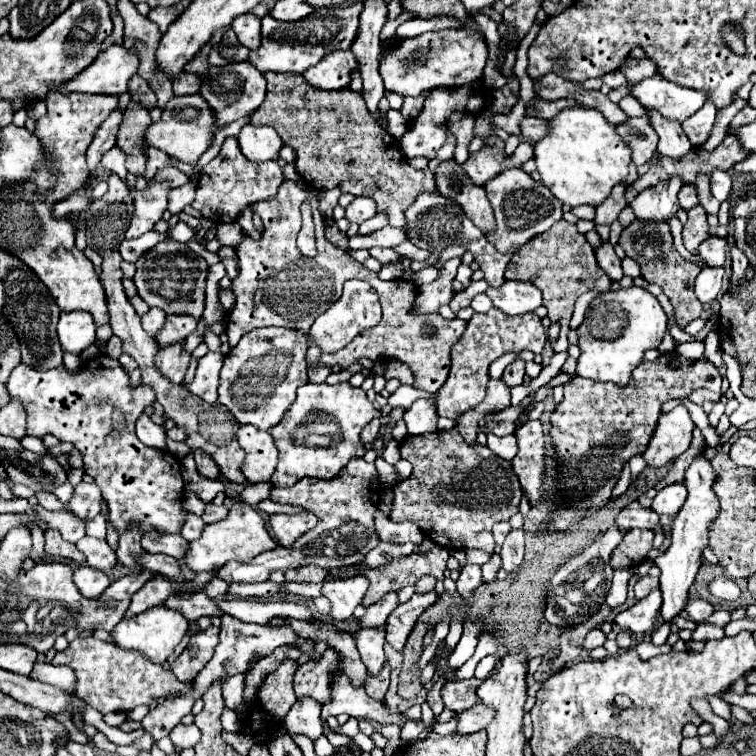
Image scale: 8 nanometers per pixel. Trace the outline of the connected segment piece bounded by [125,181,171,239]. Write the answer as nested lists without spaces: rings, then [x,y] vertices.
[[[167,181],[151,183],[145,191],[131,189],[131,195],[135,199],[135,213],[133,213],[131,225],[125,233],[127,239],[137,239],[143,233],[153,229],[153,225],[161,219],[161,215],[167,209],[169,191],[171,191],[171,185]]]

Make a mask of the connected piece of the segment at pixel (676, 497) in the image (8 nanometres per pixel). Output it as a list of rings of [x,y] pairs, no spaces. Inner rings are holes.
[[[671,483],[667,487],[663,487],[661,491],[657,491],[653,503],[651,503],[651,509],[657,511],[659,515],[667,513],[667,515],[675,515],[681,505],[685,503],[685,497],[687,497],[687,489],[683,483]]]

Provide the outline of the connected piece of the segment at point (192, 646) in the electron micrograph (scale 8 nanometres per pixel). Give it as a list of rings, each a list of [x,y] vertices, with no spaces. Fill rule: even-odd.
[[[211,625],[209,629],[199,631],[189,639],[185,651],[171,663],[171,671],[179,681],[193,681],[193,677],[197,677],[197,673],[209,663],[209,657],[213,657],[217,647],[217,633],[219,627]]]

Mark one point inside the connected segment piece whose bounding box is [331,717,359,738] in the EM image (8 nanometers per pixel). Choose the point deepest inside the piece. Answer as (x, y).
(350, 728)

